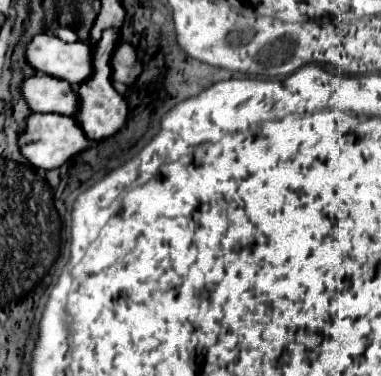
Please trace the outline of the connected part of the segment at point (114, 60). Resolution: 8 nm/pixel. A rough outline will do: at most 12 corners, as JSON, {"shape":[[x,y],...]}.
{"shape":[[117,42],[111,54],[115,80],[129,86],[141,74],[135,50]]}

